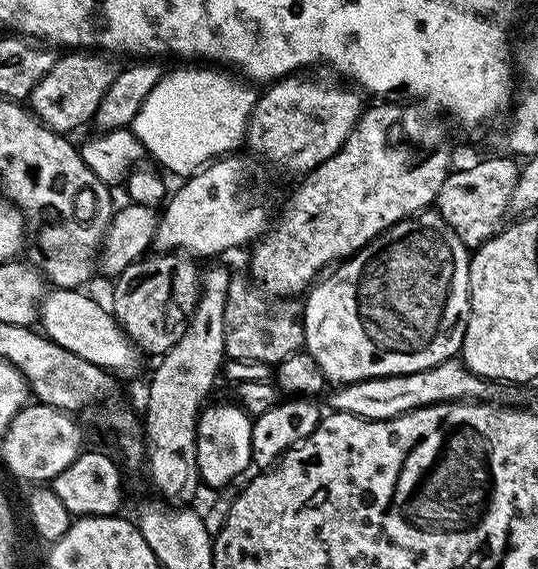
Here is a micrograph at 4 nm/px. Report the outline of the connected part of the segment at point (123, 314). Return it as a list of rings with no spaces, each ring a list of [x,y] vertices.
[[[160,251],[153,255],[145,255],[140,260],[128,265],[115,278],[116,286],[112,289],[112,305],[110,312],[120,325],[125,336],[132,342],[137,350],[145,349],[148,353],[167,354],[172,351],[186,331],[188,321],[195,311],[201,297],[201,274],[192,265],[187,256],[176,251]]]

